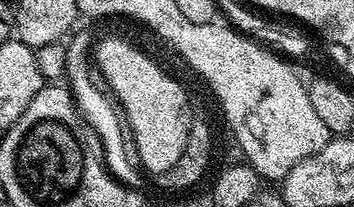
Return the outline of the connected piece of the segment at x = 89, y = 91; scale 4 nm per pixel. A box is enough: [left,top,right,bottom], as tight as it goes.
[64,30,138,190]

